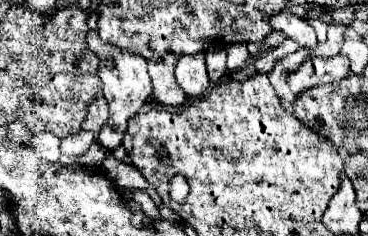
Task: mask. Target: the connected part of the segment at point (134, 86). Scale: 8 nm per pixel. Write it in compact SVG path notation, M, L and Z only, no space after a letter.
M89 31L87 37L89 37L89 43L91 43L91 49L99 57L99 77L103 81L103 95L109 101L109 121L105 123L105 127L99 133L99 145L113 151L123 141L123 135L127 131L127 121L149 99L153 87L151 87L151 79L149 79L149 73L147 73L147 61L143 57L139 57L137 53L131 53L127 49L115 47L111 43L103 43L99 39L97 31Z

